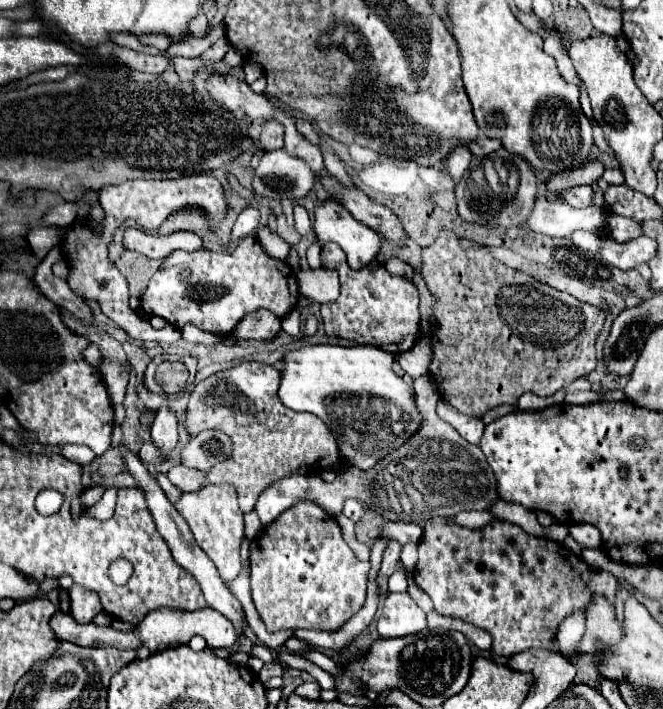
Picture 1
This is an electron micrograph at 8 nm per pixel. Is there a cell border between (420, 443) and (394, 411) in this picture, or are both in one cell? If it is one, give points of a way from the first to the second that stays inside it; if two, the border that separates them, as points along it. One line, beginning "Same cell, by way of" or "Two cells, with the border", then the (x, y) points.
Two cells, with the border (399, 448), (406, 444), (406, 441), (410, 440), (411, 436), (415, 435), (415, 432), (418, 432), (422, 426), (423, 417), (420, 412)

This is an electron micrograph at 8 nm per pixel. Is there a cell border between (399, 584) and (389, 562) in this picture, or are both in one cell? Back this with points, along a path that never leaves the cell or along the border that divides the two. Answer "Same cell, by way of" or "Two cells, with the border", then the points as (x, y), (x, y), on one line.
Two cells, with the border (389, 591), (389, 578), (394, 572), (397, 571), (397, 568), (399, 568), (400, 561)

